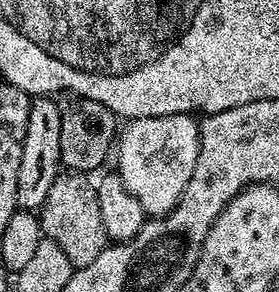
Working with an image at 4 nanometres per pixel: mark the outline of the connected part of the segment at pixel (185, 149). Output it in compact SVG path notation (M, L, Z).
M165 114L163 117L138 118L129 120L123 126L116 147L118 174L124 181L125 188L140 201L140 205L145 209L147 216L161 217L178 204L196 167L196 159L199 156L199 129L200 125L197 118L191 114Z

